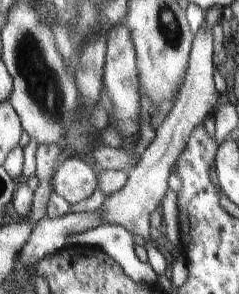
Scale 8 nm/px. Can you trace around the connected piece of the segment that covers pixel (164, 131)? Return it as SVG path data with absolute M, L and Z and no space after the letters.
M205 21L194 34L187 72L169 114L157 126L156 135L145 152L139 155L139 162L133 168L125 170L127 184L119 192L111 193L100 208L101 218L105 223L123 225L133 234L141 234L145 241L150 239L149 216L155 210L160 210L161 200L169 189L168 179L173 173L175 162L185 150L193 128L209 122L210 113L219 102L220 95L213 82L216 68L213 64L213 53L213 28Z

